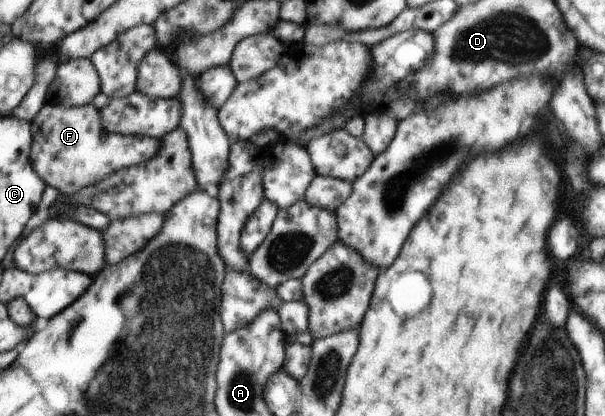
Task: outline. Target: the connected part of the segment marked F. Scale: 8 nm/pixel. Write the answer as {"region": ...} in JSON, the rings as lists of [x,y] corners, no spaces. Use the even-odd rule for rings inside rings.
{"region":[[[47,104],[30,122],[33,141],[29,157],[35,173],[61,194],[74,194],[83,186],[97,183],[120,169],[151,159],[161,145],[147,136],[126,136],[105,131],[102,115],[93,104],[68,106]]]}

